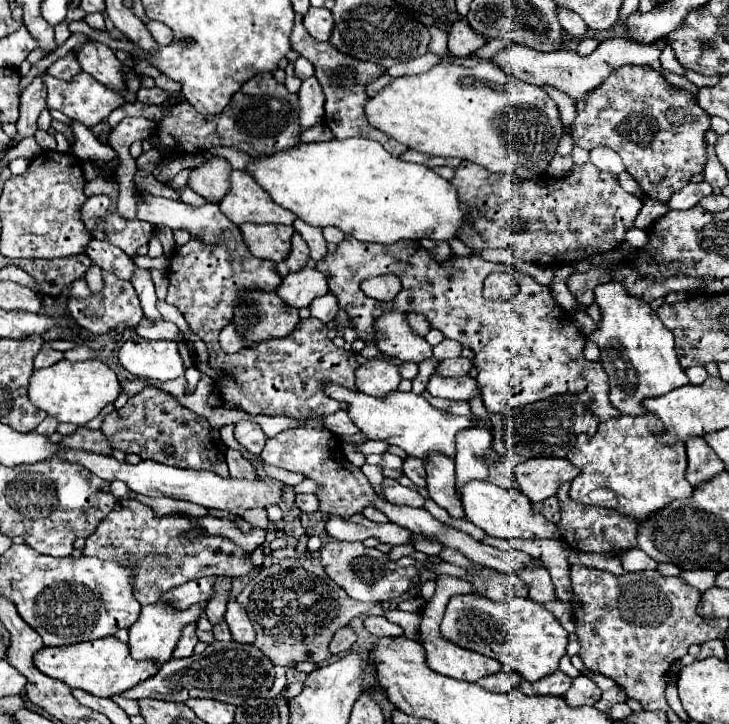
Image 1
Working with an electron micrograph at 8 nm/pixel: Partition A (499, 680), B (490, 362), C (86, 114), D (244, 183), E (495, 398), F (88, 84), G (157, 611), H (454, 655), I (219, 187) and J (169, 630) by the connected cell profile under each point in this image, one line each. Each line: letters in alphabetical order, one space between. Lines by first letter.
A
B E
C F
D
G J
H
I

